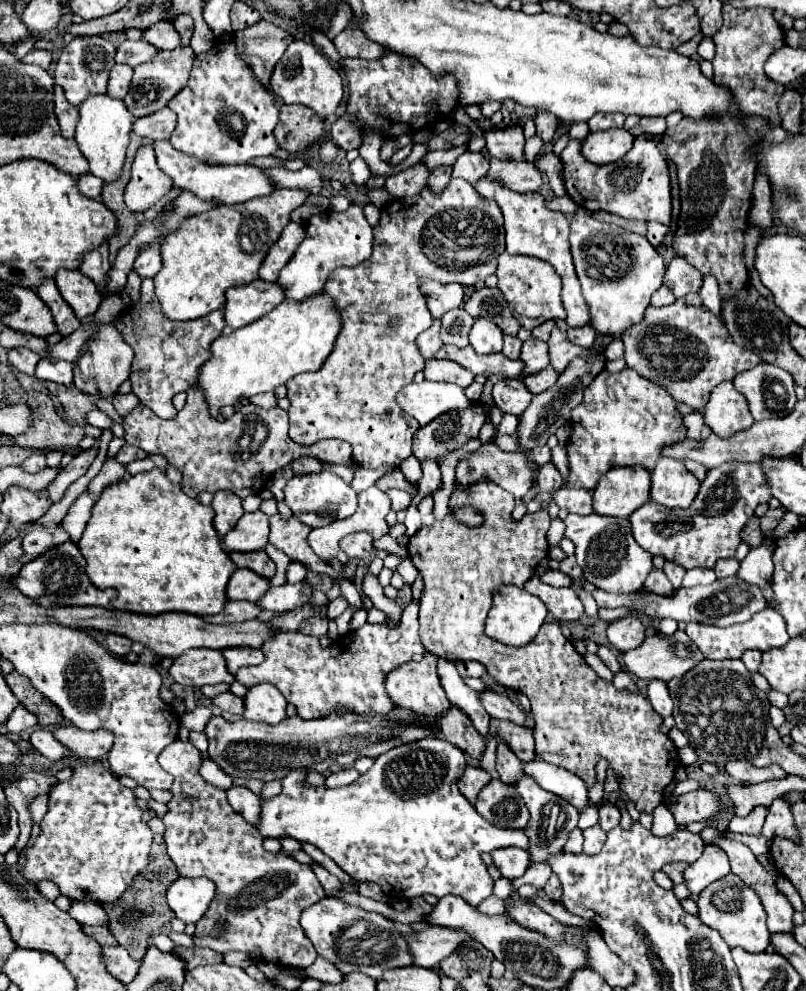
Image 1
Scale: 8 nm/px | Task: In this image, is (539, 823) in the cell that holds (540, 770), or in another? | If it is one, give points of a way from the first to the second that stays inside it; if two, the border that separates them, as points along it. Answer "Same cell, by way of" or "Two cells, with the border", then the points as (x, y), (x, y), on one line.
Two cells, with the border (523, 772), (530, 774), (538, 782), (538, 785), (542, 786), (542, 789), (551, 791), (554, 795), (560, 797)

